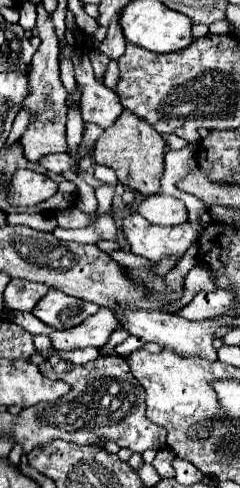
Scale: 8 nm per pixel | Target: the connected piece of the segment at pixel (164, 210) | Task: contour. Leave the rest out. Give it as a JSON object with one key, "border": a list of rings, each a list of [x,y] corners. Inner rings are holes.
{"border":[[[166,194],[144,198],[136,206],[136,212],[144,216],[150,224],[158,224],[158,226],[178,226],[188,220],[188,210],[184,202]]]}

